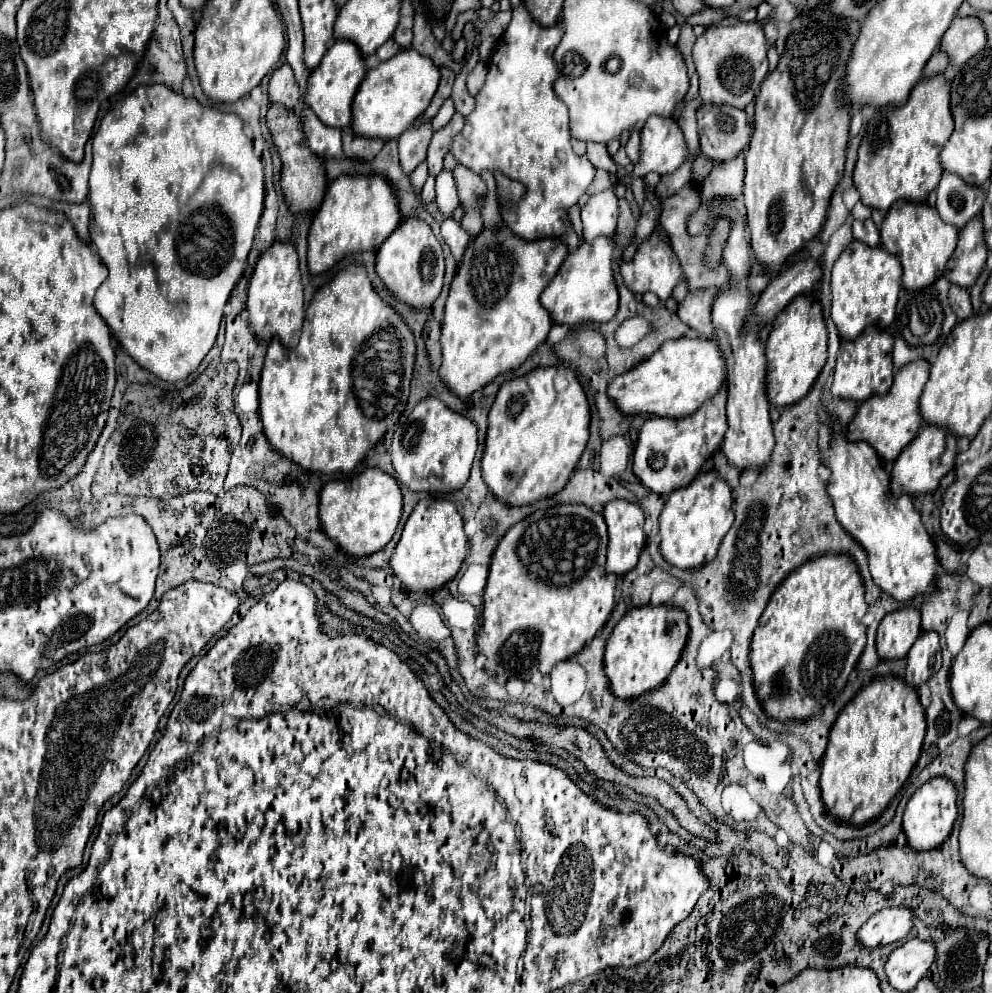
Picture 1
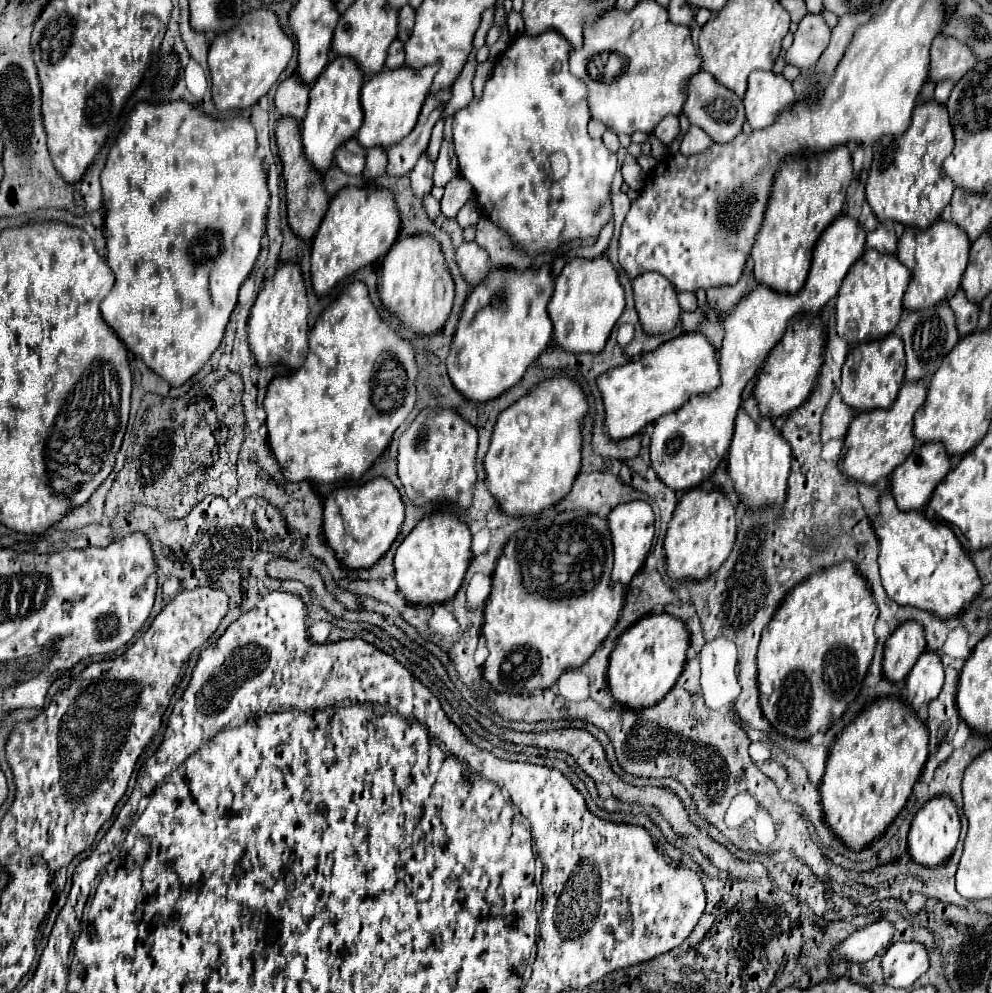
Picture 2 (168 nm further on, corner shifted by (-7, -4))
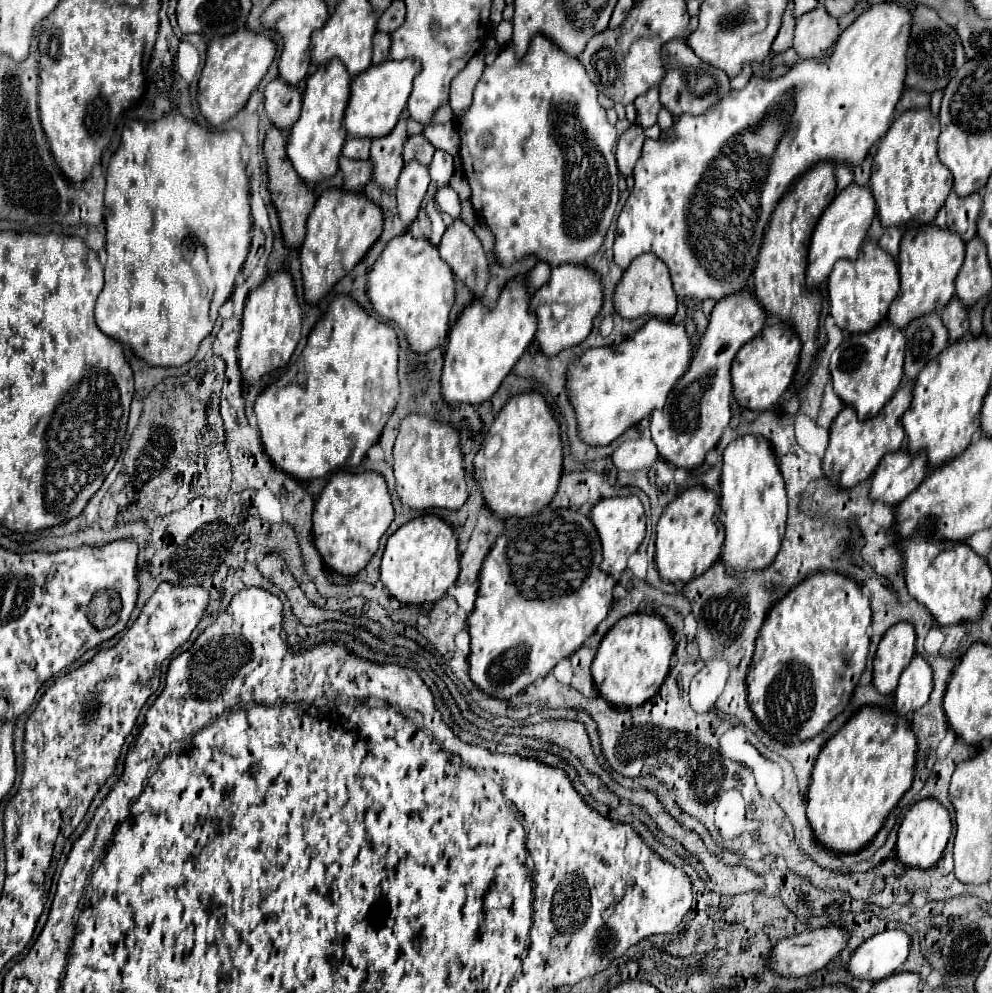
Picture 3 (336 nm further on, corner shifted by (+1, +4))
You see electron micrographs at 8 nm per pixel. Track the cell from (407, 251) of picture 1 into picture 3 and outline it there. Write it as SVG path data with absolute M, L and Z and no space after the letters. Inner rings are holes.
M409 231L391 239L369 271L367 295L373 309L405 333L415 353L429 353L447 337L449 311L455 301L453 273L427 239L415 239Z

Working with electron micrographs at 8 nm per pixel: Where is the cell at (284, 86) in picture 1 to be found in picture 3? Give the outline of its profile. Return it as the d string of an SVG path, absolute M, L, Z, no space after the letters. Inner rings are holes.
M273 79L265 87L265 113L271 123L283 131L289 131L301 111L301 91L283 79Z

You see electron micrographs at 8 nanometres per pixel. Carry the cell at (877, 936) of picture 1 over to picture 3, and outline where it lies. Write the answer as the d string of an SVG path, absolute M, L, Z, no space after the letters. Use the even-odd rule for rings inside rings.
M823 927L823 929L815 929L815 931L805 931L801 935L783 939L771 953L771 967L779 973L779 975L789 975L789 977L803 977L803 975L811 975L819 969L823 969L827 963L831 963L837 955L841 955L841 951L847 947L847 941L851 937L851 929L847 927Z

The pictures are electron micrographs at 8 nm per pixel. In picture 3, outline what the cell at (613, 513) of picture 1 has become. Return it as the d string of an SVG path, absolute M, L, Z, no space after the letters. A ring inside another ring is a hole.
M633 495L603 499L601 503L597 503L597 507L593 507L591 519L593 519L593 525L597 527L597 533L599 533L601 543L603 543L601 571L605 571L607 575L619 577L627 567L629 555L637 551L637 547L641 545L641 541L645 537L645 511L643 511L643 505Z

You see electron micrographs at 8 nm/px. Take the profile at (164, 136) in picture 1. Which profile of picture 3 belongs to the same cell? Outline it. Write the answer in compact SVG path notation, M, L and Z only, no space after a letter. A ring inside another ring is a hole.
M171 109L167 115L163 115L157 121L149 121L149 123L127 121L123 127L121 145L109 161L107 185L105 185L105 207L109 211L107 215L109 219L105 217L105 225L107 225L105 287L95 305L95 319L97 319L99 329L105 335L121 341L123 345L129 345L135 351L135 355L139 355L145 363L153 367L181 367L195 357L199 343L213 331L213 325L217 321L217 311L229 299L235 277L245 263L245 257L249 253L249 243L251 243L253 221L251 221L251 205L249 205L249 197L251 197L249 177L245 171L247 165L243 163L243 157L241 157L241 147L243 147L243 135L239 131L235 129L233 131L211 131L183 117L179 109Z

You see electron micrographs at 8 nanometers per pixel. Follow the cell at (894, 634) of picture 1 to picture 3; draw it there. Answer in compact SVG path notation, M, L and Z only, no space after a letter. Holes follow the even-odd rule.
M897 623L883 635L875 661L873 685L879 693L891 693L897 687L899 675L915 655L915 627L911 623Z

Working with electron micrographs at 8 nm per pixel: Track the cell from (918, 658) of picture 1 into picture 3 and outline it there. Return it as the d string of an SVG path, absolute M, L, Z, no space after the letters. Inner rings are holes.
M915 655L911 663L901 673L897 691L895 691L895 711L901 717L923 707L933 691L933 673L931 665L921 657Z

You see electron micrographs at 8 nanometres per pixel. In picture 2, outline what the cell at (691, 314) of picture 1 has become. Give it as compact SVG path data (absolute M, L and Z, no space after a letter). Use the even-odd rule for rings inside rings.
M699 307L699 309L693 311L693 313L683 313L683 315L681 315L681 325L683 325L685 331L695 331L697 325L701 323L701 319L703 319L703 309Z

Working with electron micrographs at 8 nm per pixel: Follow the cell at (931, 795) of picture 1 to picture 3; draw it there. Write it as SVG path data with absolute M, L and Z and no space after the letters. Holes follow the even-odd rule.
M927 797L927 799L921 799L917 801L905 815L901 827L899 827L899 833L897 833L897 845L895 845L895 851L897 851L897 859L903 863L903 865L909 865L909 867L917 867L917 869L929 869L933 867L943 851L945 851L945 845L951 837L951 817L949 817L949 811L933 797Z

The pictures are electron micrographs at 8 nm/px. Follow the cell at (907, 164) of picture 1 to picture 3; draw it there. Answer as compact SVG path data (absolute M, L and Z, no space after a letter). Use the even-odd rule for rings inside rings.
M911 109L901 113L887 135L879 141L877 155L871 169L871 191L877 203L877 213L883 227L901 225L907 221L929 223L943 207L953 177L947 167L937 159L937 135L939 119L931 109Z

